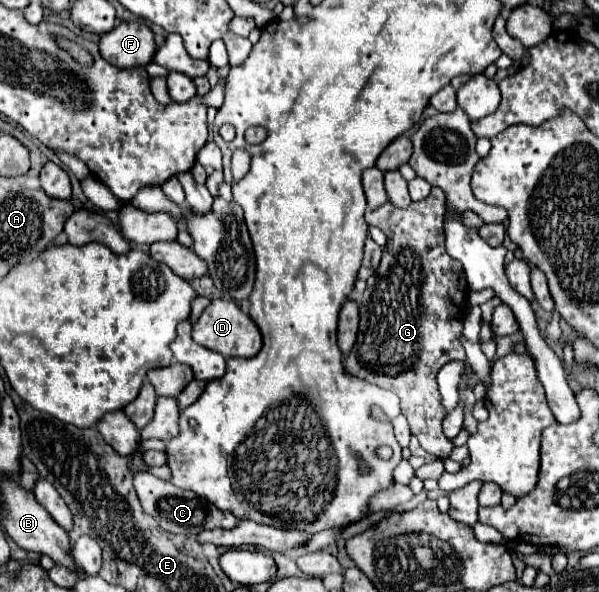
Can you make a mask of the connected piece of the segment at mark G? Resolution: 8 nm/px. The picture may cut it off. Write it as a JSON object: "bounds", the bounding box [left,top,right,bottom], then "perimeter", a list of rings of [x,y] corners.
{"bounds":[345,188,467,458],"perimeter":[[[433,188],[431,194],[421,202],[411,202],[409,208],[397,208],[391,202],[385,202],[377,210],[365,214],[367,224],[379,226],[387,236],[387,246],[383,250],[383,260],[377,268],[377,276],[367,280],[367,290],[359,308],[359,334],[351,354],[345,358],[345,370],[351,376],[367,380],[375,386],[393,390],[401,400],[401,414],[407,418],[411,434],[419,438],[419,444],[435,454],[437,458],[447,458],[453,450],[449,438],[443,436],[441,422],[445,410],[441,408],[441,398],[437,390],[437,372],[451,360],[465,360],[465,350],[459,342],[463,330],[463,318],[467,312],[467,280],[461,262],[453,260],[445,252],[445,234],[443,234],[443,216],[445,216],[445,194],[439,188]]]}

